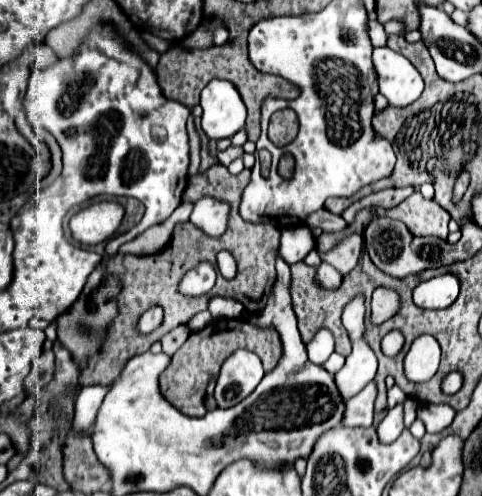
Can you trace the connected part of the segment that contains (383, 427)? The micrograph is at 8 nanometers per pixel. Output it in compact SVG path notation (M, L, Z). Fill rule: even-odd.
M403 405L389 409L383 421L375 429L377 429L377 437L381 443L393 443L405 429L403 427Z

